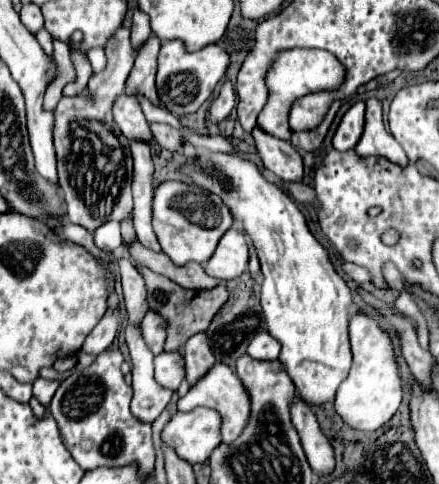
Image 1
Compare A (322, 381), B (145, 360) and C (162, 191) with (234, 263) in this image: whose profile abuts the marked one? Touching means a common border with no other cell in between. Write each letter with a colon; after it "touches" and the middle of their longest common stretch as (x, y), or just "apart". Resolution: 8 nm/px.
A: touches (245, 232)
B: apart
C: touches (218, 242)

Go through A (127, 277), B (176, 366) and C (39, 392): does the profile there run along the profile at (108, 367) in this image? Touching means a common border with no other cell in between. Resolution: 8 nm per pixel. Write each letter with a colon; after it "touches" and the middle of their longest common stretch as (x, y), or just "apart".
A: apart
B: apart
C: touches (53, 395)

